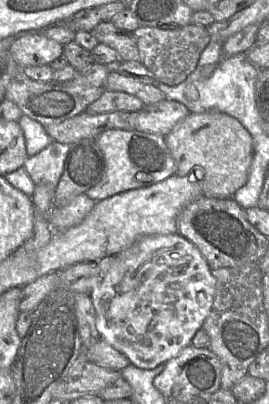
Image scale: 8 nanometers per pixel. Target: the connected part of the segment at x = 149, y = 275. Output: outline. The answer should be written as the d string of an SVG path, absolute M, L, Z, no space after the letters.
M177 232L142 237L115 255L110 269L90 297L101 340L123 353L132 365L149 370L167 363L191 344L212 309L215 293L216 280L212 269L199 249Z

